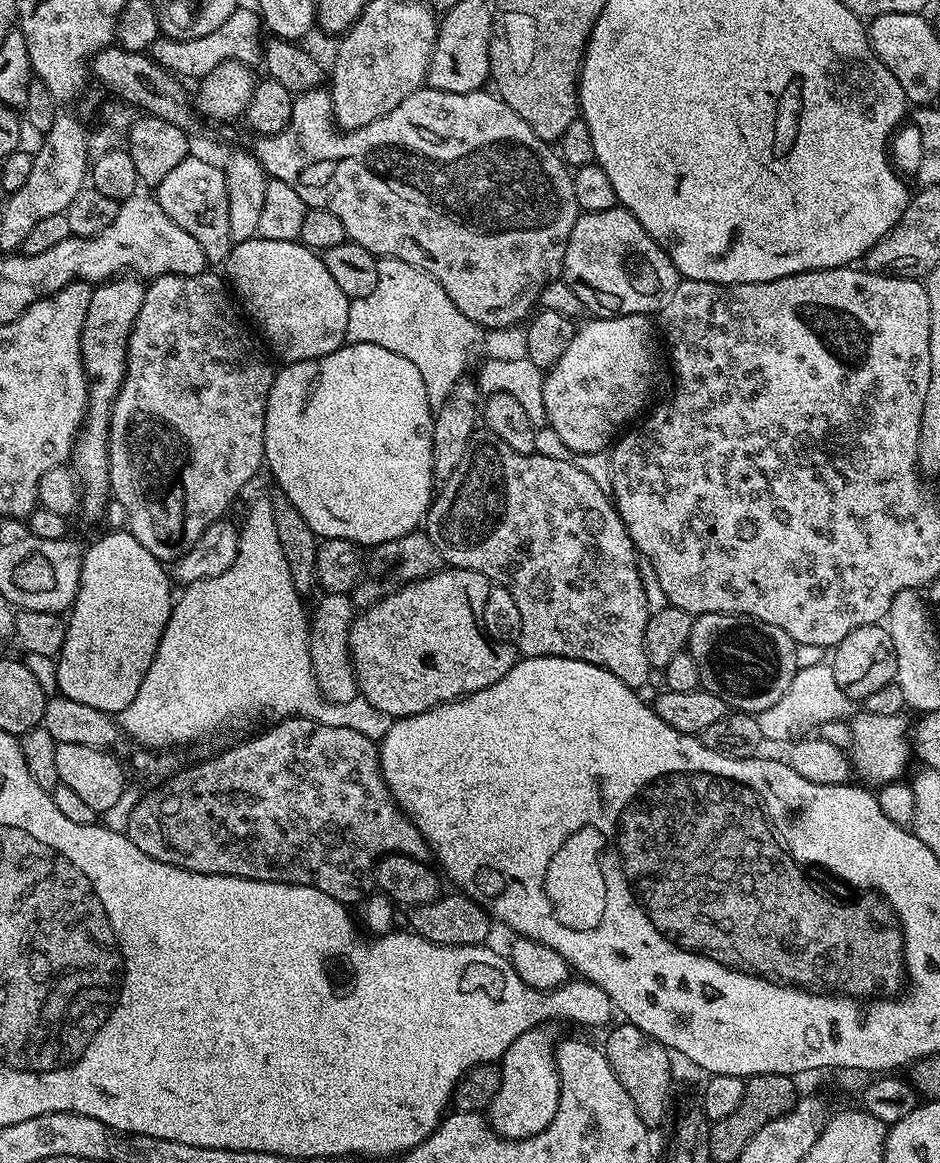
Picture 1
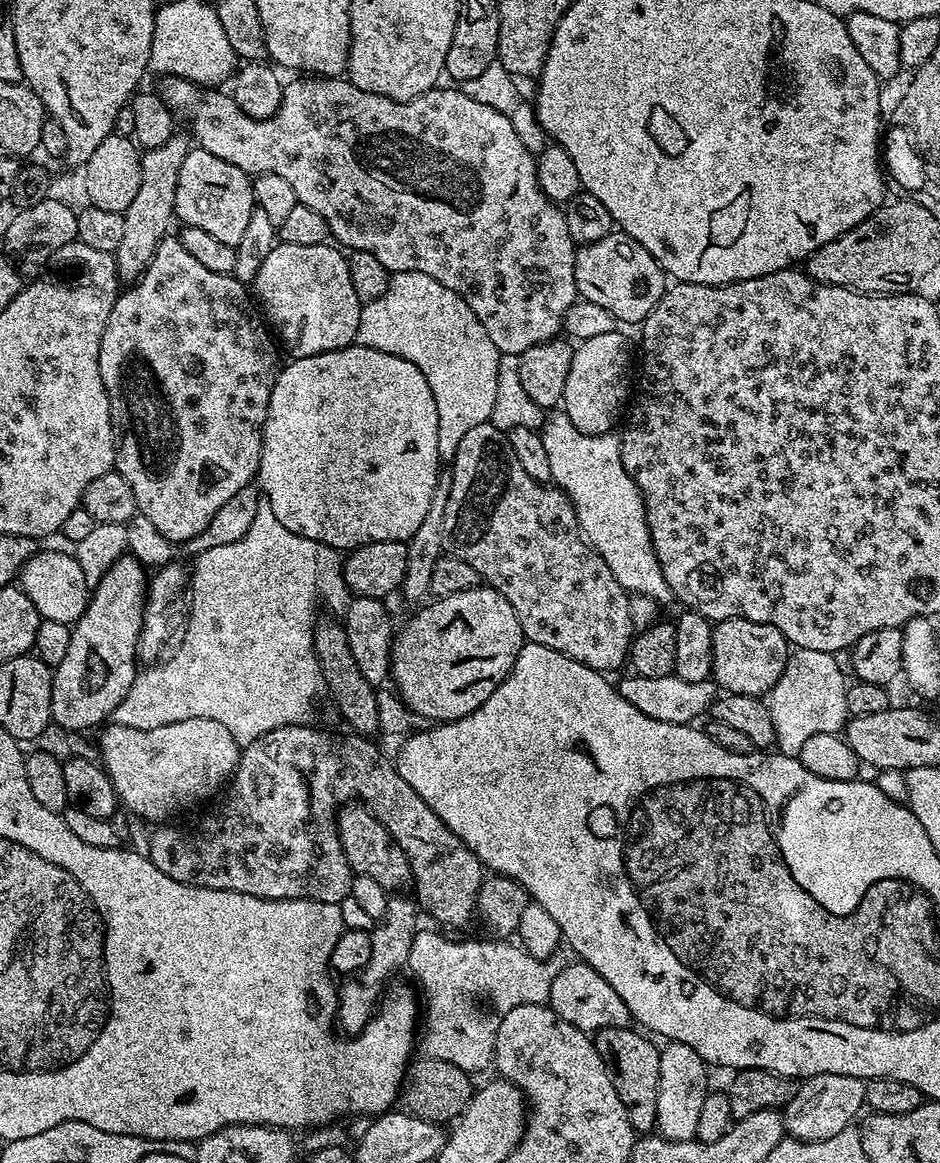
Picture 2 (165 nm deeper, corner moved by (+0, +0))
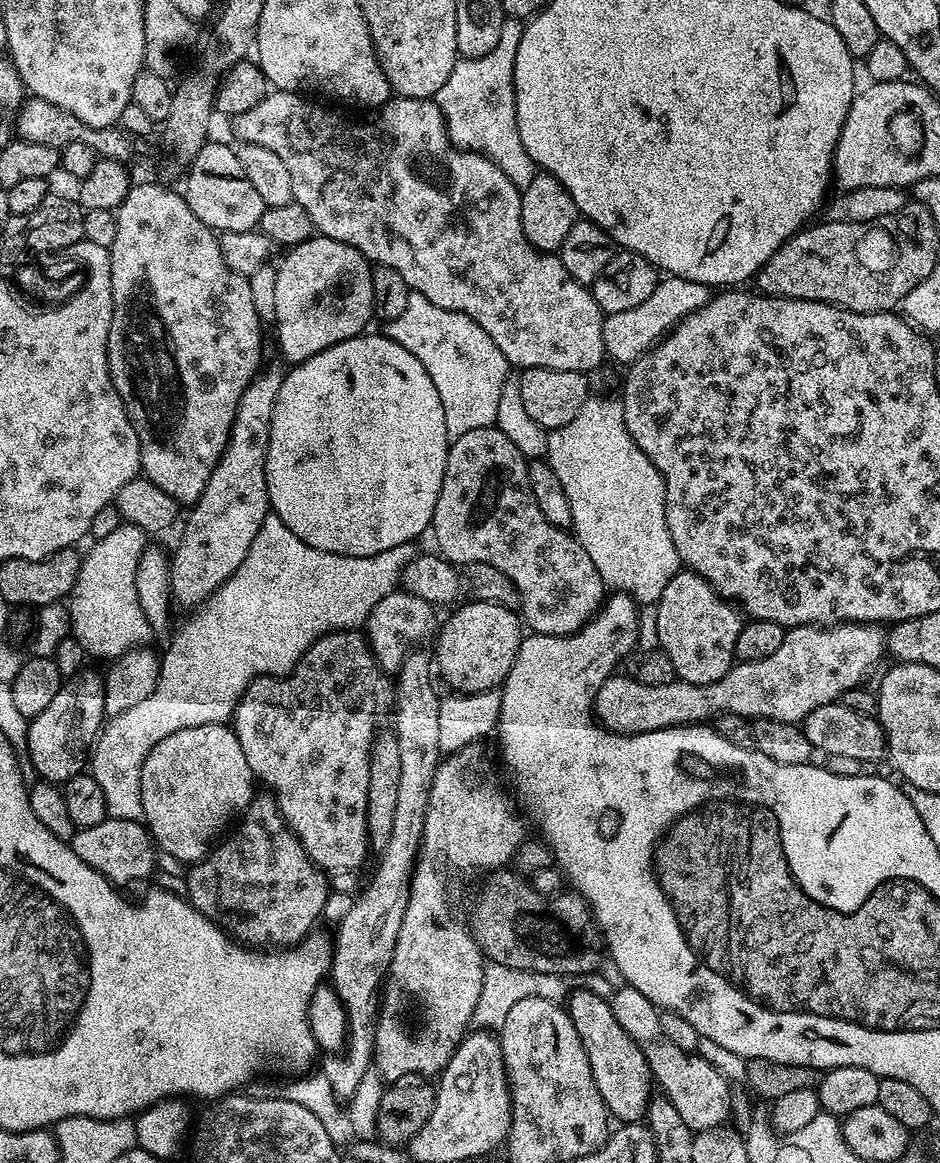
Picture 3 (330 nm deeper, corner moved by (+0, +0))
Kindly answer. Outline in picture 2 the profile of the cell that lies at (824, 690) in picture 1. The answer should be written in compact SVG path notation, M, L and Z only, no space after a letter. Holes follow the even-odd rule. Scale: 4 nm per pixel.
M797 648L787 660L786 670L768 696L771 718L774 721L776 748L783 757L796 758L810 737L820 733L839 733L850 718L847 675L843 674L839 660L833 653L820 650Z

